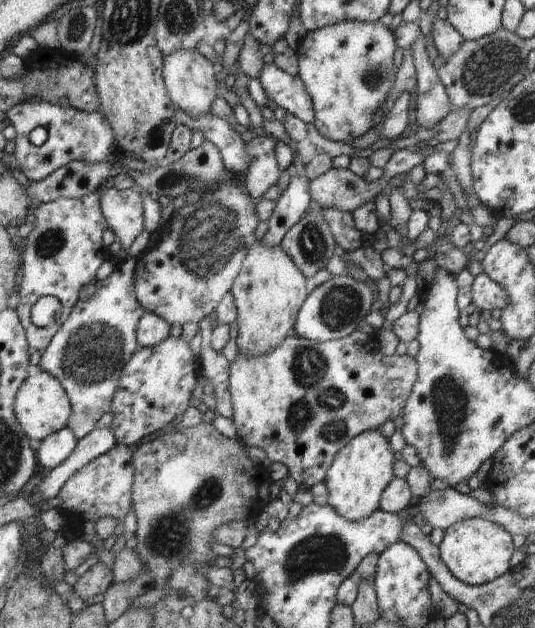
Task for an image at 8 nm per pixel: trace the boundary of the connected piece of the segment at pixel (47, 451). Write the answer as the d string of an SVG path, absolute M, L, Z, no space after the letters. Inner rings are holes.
M67 426L41 441L39 450L35 451L36 459L43 468L52 471L57 465L65 462L70 452L77 446L77 441L73 431Z

